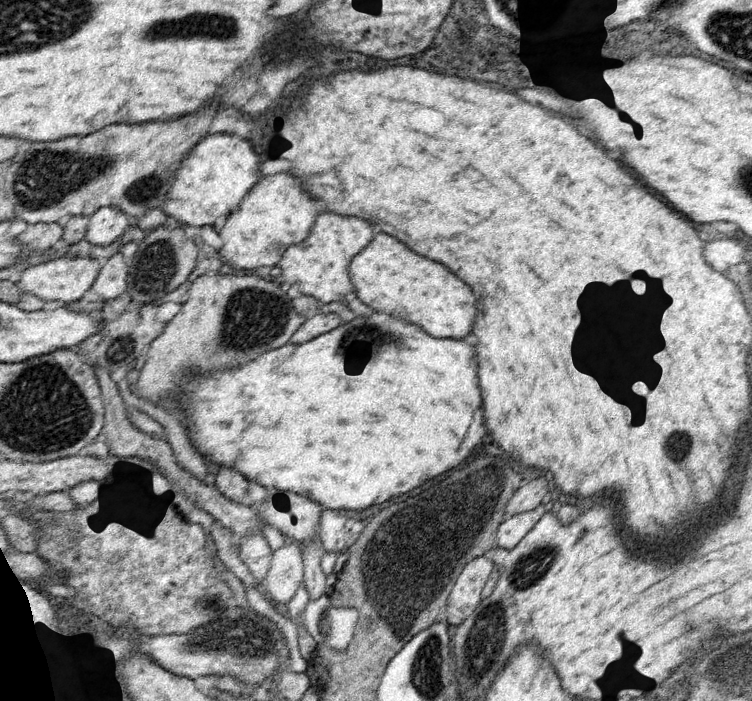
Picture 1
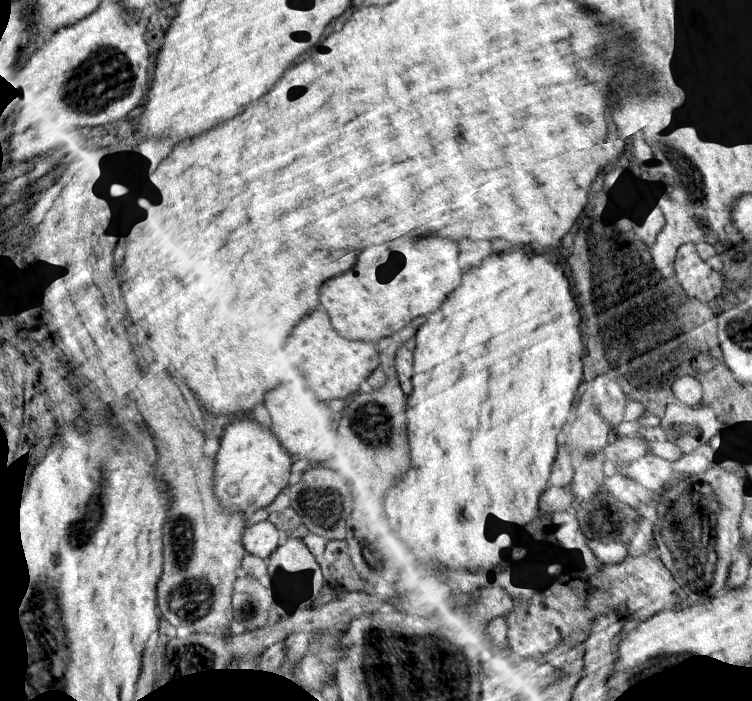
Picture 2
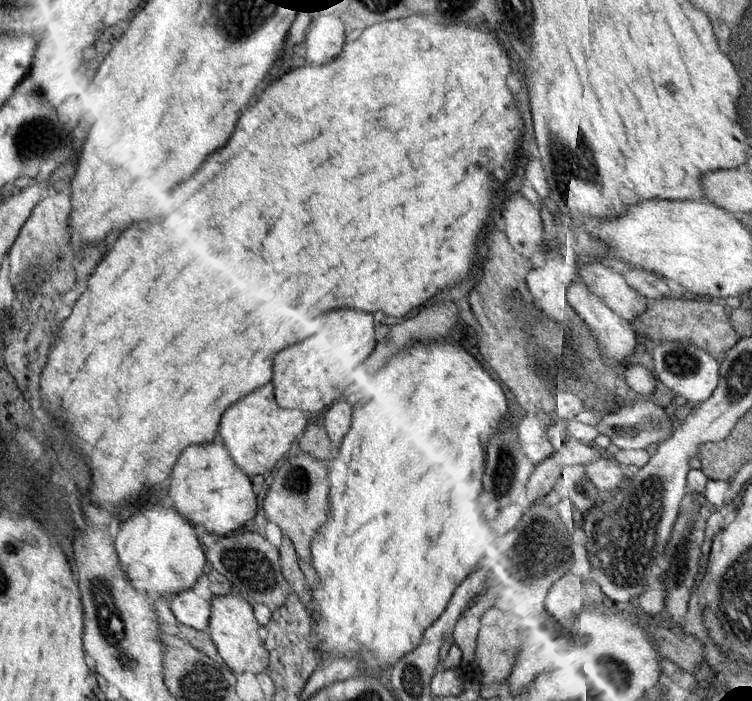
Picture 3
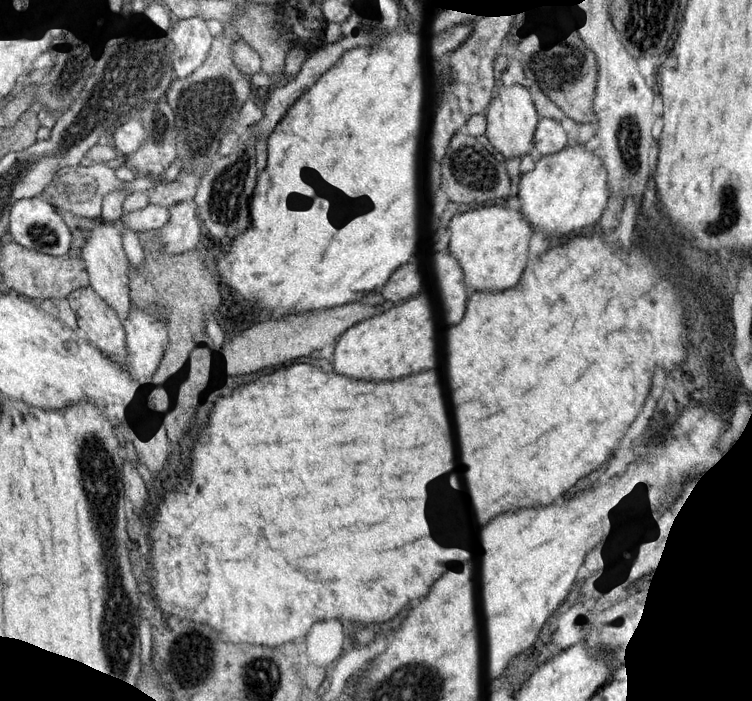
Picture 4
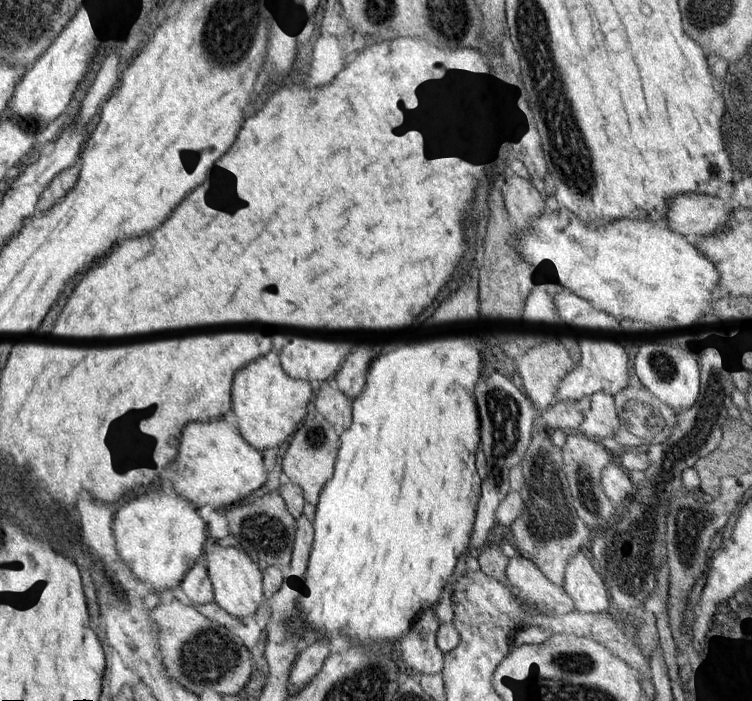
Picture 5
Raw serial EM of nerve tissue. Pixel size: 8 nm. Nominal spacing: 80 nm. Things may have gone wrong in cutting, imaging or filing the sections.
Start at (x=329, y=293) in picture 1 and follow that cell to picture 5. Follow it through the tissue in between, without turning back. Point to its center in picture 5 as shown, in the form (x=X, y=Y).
(x=268, y=406)

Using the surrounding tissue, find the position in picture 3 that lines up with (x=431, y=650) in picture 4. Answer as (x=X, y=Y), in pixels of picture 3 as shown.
(x=216, y=66)

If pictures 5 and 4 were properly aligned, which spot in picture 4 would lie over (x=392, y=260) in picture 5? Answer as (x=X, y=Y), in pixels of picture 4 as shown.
(x=296, y=426)

